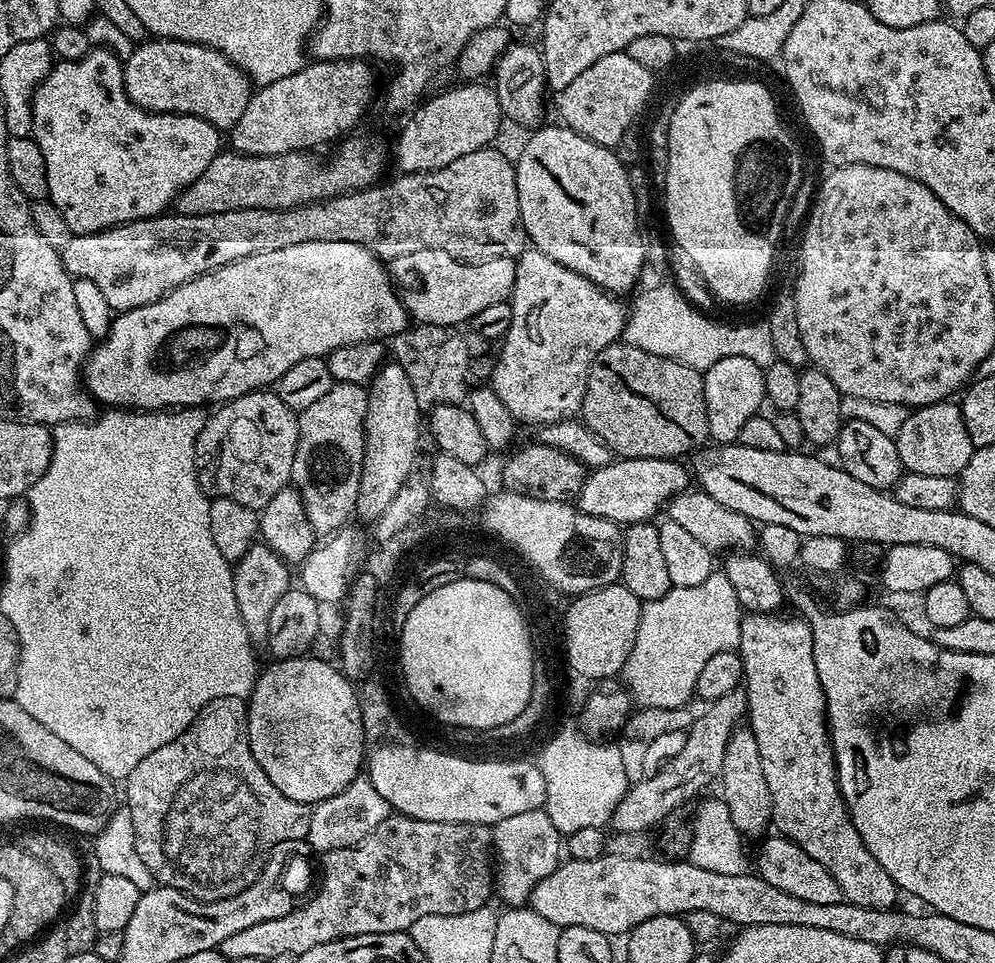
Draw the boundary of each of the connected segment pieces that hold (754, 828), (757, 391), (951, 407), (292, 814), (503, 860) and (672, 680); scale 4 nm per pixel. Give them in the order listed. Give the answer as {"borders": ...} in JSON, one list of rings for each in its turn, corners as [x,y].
{"borders":[[[[741,726],[730,734],[730,742],[726,742],[726,754],[722,757],[719,784],[719,795],[726,802],[726,806],[730,806],[730,818],[734,818],[734,826],[741,837],[763,837],[773,823],[772,799],[770,786],[766,786],[766,774],[762,774],[762,757],[758,755],[758,742],[754,742],[751,728]]],[[[735,356],[714,362],[703,373],[704,397],[706,398],[706,418],[708,434],[716,444],[735,444],[742,434],[742,426],[749,418],[754,418],[765,407],[764,369],[750,358]]],[[[948,400],[909,411],[906,422],[902,422],[902,430],[898,430],[894,439],[901,465],[914,474],[959,477],[974,451],[970,434],[966,434],[966,422],[959,403]]],[[[242,697],[216,698],[174,742],[142,758],[126,778],[126,811],[134,822],[138,855],[146,862],[153,881],[185,892],[196,900],[230,898],[249,888],[260,877],[262,857],[278,842],[303,841],[308,835],[309,805],[294,802],[266,778],[248,741],[248,705]]],[[[538,808],[526,810],[526,814],[502,818],[502,822],[492,828],[492,847],[495,895],[498,900],[500,896],[502,903],[516,909],[527,905],[534,886],[538,886],[546,874],[553,872],[562,863],[562,835],[546,812]]],[[[714,570],[710,574],[710,578],[706,578],[706,582],[701,582],[699,586],[686,586],[685,588],[672,588],[666,594],[662,594],[662,598],[654,598],[653,600],[645,600],[640,606],[640,617],[638,618],[638,638],[634,638],[634,650],[630,650],[630,658],[626,658],[624,663],[624,670],[622,673],[622,681],[624,680],[623,687],[626,689],[629,696],[632,698],[633,705],[639,706],[640,708],[682,708],[685,707],[689,702],[688,699],[693,699],[696,696],[696,683],[698,682],[698,674],[702,674],[702,670],[706,666],[706,662],[710,662],[710,658],[714,658],[714,654],[719,652],[730,652],[733,651],[740,643],[740,621],[742,619],[742,609],[738,602],[738,597],[734,592],[734,588],[730,584],[730,579],[724,575],[723,571]]]]}

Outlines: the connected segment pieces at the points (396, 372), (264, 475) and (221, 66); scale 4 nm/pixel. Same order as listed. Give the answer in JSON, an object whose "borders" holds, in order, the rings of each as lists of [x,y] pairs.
{"borders":[[[[384,363],[376,372],[372,383],[367,385],[367,389],[362,478],[358,481],[355,515],[376,522],[382,514],[386,514],[386,506],[394,502],[398,490],[402,490],[402,486],[407,484],[413,475],[412,467],[416,464],[416,451],[420,448],[422,409],[414,396],[410,379],[398,363]]],[[[272,390],[225,400],[213,412],[194,436],[198,482],[209,497],[225,496],[247,508],[264,508],[292,479],[294,453],[298,451],[298,413]]],[[[149,38],[137,43],[123,61],[128,99],[147,112],[173,112],[197,116],[215,128],[230,130],[242,118],[254,85],[237,64],[217,48],[181,40]]]]}

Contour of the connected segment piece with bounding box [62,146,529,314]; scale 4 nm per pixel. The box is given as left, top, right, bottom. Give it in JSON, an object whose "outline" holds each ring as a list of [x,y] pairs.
{"outline":[[[496,146],[479,148],[474,150],[474,154],[466,154],[463,158],[457,158],[450,162],[450,166],[442,166],[433,172],[410,172],[397,175],[397,180],[393,184],[381,183],[379,186],[362,188],[358,192],[346,192],[338,196],[332,196],[328,200],[322,200],[314,204],[303,204],[297,208],[287,208],[286,210],[258,210],[257,208],[247,208],[246,210],[226,210],[225,212],[215,212],[214,214],[202,214],[201,216],[181,216],[179,214],[161,214],[152,216],[148,220],[132,220],[129,224],[117,224],[115,228],[107,228],[105,232],[91,232],[85,236],[73,235],[71,242],[63,248],[64,269],[73,278],[81,280],[90,278],[102,290],[102,298],[112,307],[113,313],[119,314],[129,312],[138,306],[150,306],[150,302],[158,302],[170,290],[198,278],[202,274],[212,272],[216,268],[226,266],[230,262],[238,262],[242,258],[250,258],[250,254],[267,254],[270,250],[283,250],[286,246],[294,246],[298,242],[358,242],[358,246],[366,246],[381,261],[390,262],[402,254],[414,254],[414,250],[446,250],[450,255],[460,258],[465,254],[468,244],[497,244],[497,249],[503,250],[507,255],[516,258],[524,251],[529,239],[524,233],[524,227],[520,221],[520,211],[518,210],[518,186],[516,185],[516,166],[511,159],[507,160]]]}

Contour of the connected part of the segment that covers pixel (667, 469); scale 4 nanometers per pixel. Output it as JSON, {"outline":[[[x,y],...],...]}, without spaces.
{"outline":[[[640,456],[637,460],[616,458],[585,475],[578,506],[594,518],[606,518],[621,526],[643,524],[659,517],[669,500],[680,492],[689,491],[689,488],[689,469],[685,465],[683,468],[676,460],[663,460],[660,456]]]}

